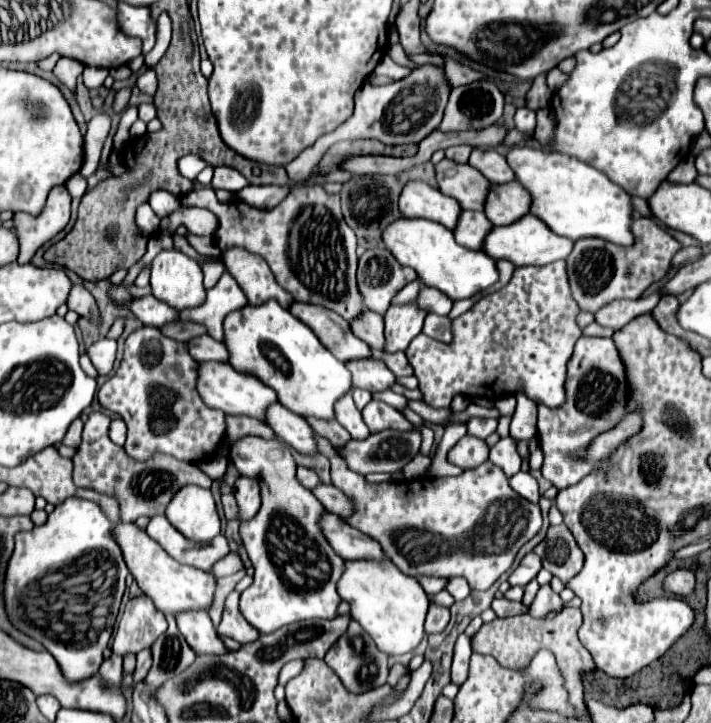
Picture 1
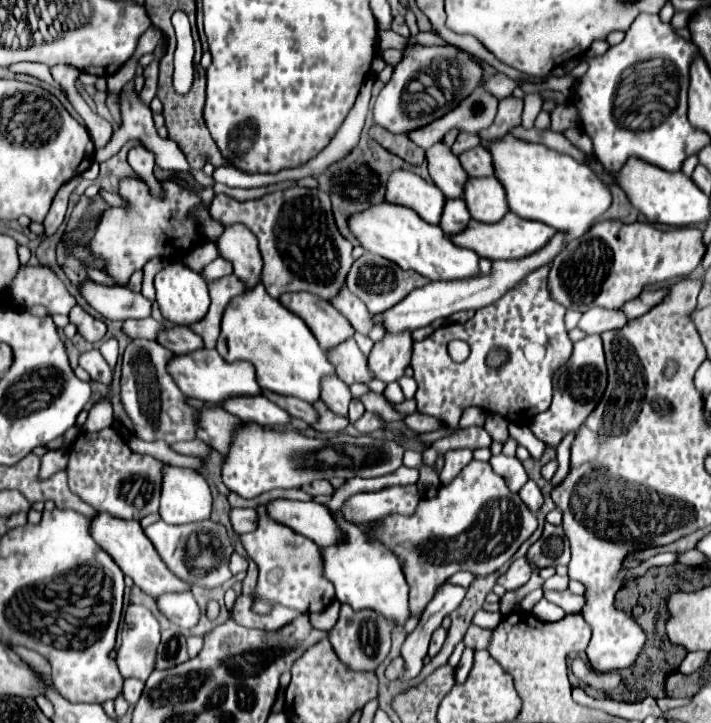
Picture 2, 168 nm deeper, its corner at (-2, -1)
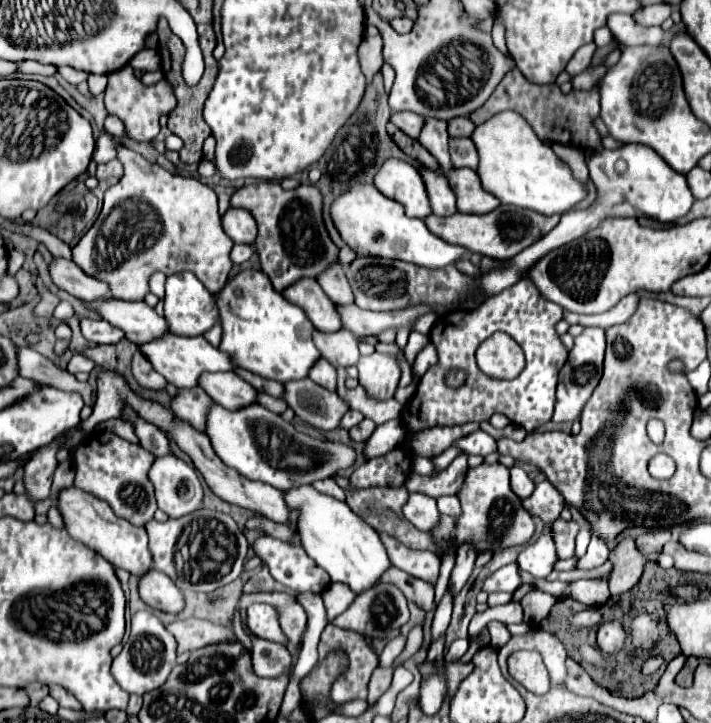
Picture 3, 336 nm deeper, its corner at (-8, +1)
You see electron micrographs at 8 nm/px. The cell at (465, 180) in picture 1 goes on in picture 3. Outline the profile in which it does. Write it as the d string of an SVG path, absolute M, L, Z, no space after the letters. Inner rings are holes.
M427 118L425 120L425 130L421 132L419 142L437 158L443 176L449 176L453 170L453 162L449 156L449 132L447 132L447 122Z

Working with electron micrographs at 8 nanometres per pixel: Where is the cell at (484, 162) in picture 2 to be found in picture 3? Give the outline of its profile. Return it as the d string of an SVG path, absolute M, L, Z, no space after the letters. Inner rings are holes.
M463 138L463 140L451 140L449 144L449 152L453 158L453 166L455 168L471 168L477 170L479 166L479 156L477 156L477 148L473 144L473 140Z

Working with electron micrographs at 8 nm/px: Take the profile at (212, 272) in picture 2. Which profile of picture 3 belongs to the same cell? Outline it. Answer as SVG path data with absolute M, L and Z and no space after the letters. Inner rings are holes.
M233 246L233 250L231 250L231 262L233 264L243 264L243 262L247 262L251 258L251 254L253 254L251 246Z

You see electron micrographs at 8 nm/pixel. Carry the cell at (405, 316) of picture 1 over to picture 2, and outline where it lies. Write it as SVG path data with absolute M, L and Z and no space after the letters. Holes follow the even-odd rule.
M385 334L381 342L377 342L367 358L367 366L371 368L371 374L377 380L383 380L385 384L395 382L403 376L405 368L411 360L411 334Z

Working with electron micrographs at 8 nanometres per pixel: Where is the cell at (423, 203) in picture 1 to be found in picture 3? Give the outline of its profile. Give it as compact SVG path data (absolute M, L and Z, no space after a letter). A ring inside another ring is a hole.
M389 158L377 172L377 190L387 198L393 198L405 206L405 212L415 218L427 218L433 214L425 182L415 166Z

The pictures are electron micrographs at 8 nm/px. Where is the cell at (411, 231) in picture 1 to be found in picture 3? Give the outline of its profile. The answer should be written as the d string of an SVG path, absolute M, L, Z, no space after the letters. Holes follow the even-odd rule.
M357 186L357 190L349 190L349 194L337 198L331 206L331 216L341 238L357 252L357 256L395 258L439 270L457 264L469 252L463 246L449 244L435 236L423 220L409 218L405 214L405 206L383 196L375 186Z

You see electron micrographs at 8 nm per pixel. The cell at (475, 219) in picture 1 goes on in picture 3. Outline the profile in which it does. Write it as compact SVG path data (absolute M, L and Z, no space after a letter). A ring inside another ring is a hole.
M421 170L421 176L425 178L425 186L429 188L429 200L433 206L433 214L437 216L457 214L457 198L447 178L431 170Z

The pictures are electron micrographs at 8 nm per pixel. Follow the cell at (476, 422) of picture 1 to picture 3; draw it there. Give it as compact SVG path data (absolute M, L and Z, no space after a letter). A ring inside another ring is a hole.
M477 430L477 432L469 434L469 436L459 438L453 446L455 448L461 448L465 454L479 454L479 456L487 456L487 454L491 454L491 452L497 450L495 438L489 436L483 430Z

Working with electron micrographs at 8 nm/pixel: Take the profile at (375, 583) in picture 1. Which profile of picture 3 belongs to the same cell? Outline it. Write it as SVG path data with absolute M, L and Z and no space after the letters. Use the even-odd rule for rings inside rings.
M299 486L297 490L289 490L285 492L285 500L289 502L291 510L301 510L297 518L297 532L301 534L307 556L313 558L315 564L323 568L333 582L347 584L355 594L363 594L365 590L379 584L379 578L391 568L387 550L379 534L357 514L353 514L345 502L325 496L313 490L313 486Z

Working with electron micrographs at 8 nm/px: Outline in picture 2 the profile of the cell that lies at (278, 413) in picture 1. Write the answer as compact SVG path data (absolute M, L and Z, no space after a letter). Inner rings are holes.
M249 396L249 400L223 400L221 406L243 422L257 422L261 426L289 424L289 414L265 396Z

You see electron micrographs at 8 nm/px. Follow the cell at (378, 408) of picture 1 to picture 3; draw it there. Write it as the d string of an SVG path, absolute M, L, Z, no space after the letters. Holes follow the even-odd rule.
M365 418L357 426L353 426L353 430L349 430L349 434L351 434L353 442L361 442L361 440L367 440L373 434L373 430L375 430L375 422L369 420L369 418Z

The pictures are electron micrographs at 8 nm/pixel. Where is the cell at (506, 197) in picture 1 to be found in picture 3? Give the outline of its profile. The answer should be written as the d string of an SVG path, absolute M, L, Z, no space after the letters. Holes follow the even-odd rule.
M455 168L453 174L449 174L449 184L453 186L457 194L457 208L459 212L467 214L489 214L495 210L501 202L497 196L487 192L481 186L481 180L475 170L469 168Z

